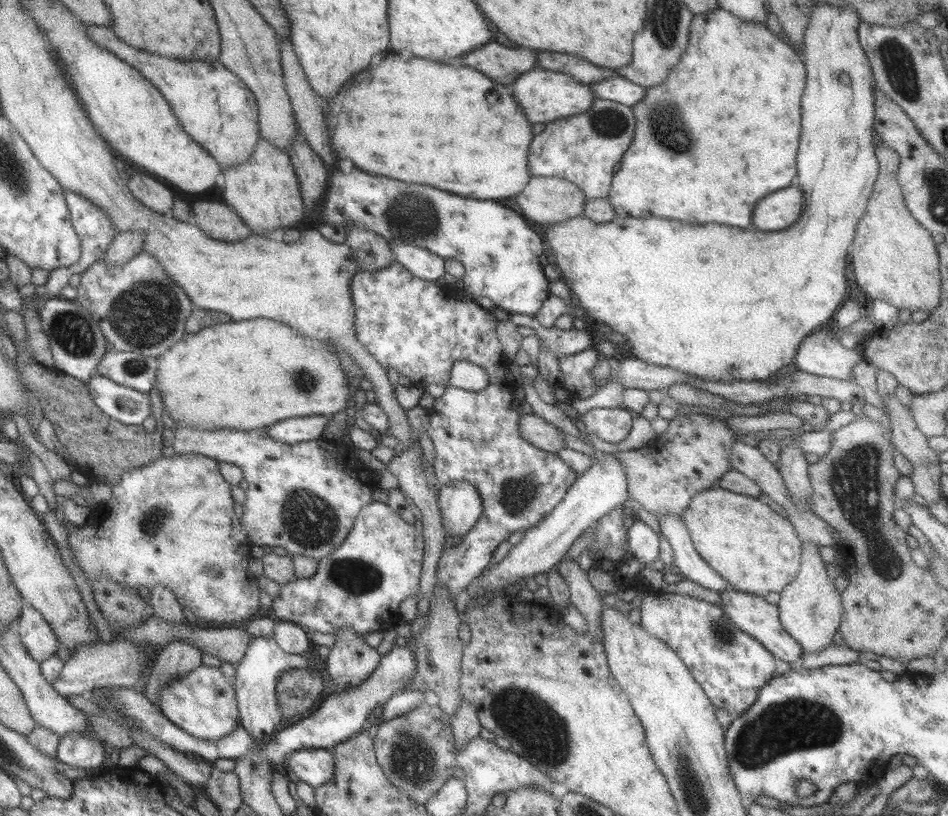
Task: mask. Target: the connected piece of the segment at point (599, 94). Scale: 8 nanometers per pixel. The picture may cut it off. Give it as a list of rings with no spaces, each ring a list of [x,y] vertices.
[[[622,75],[600,79],[590,85],[596,99],[613,100],[633,107],[644,98],[647,87],[634,84]]]

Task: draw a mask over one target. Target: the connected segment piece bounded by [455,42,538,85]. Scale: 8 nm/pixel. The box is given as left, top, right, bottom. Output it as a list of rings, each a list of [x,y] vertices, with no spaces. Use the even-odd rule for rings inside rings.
[[[488,42],[456,59],[455,63],[475,68],[500,84],[510,85],[522,73],[537,68],[536,53],[526,48],[507,48],[498,42]]]

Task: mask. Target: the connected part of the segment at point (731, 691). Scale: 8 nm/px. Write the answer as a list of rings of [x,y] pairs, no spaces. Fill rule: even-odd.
[[[648,587],[648,590],[651,591],[650,597],[648,597],[644,600],[642,599],[641,608],[642,608],[643,612],[642,612],[641,623],[640,624],[651,635],[654,635],[655,637],[658,637],[660,640],[663,640],[667,644],[667,646],[670,647],[682,659],[682,662],[684,664],[686,664],[686,666],[689,668],[689,671],[692,673],[692,677],[698,682],[698,684],[700,684],[700,687],[708,695],[708,698],[710,699],[710,702],[715,706],[716,709],[727,710],[728,712],[730,712],[733,719],[735,719],[737,716],[740,716],[747,708],[750,708],[751,704],[754,704],[754,701],[758,698],[760,689],[762,689],[764,686],[766,686],[766,684],[768,684],[768,682],[776,676],[776,672],[775,672],[776,664],[774,663],[774,660],[776,660],[776,657],[773,654],[770,654],[770,652],[768,652],[766,650],[766,648],[764,648],[764,646],[762,646],[758,642],[758,640],[756,640],[755,638],[751,638],[751,636],[749,634],[746,634],[746,632],[744,632],[743,630],[740,630],[737,626],[735,626],[735,624],[733,622],[731,622],[731,620],[729,619],[729,616],[725,614],[722,607],[717,606],[716,604],[709,603],[707,601],[701,600],[700,598],[691,597],[690,595],[684,595],[684,594],[682,595],[682,594],[678,593],[678,594],[670,594],[670,595],[666,596],[666,595],[662,595],[662,594],[652,592],[652,590],[649,587]]]

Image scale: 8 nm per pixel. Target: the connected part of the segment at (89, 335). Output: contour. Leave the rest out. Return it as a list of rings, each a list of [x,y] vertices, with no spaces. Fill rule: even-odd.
[[[61,296],[46,299],[39,310],[39,319],[42,330],[50,341],[50,350],[55,362],[54,368],[64,371],[74,379],[81,379],[86,383],[97,372],[96,365],[101,356],[109,350],[110,346],[104,338],[98,323],[92,318],[90,311],[82,308],[76,301]]]

